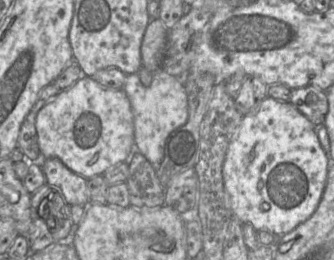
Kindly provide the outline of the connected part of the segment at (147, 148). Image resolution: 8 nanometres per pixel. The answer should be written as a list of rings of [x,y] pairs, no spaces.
[[[159,69],[154,72],[149,87],[143,86],[135,73],[126,75],[122,88],[130,101],[133,113],[135,151],[140,152],[155,170],[163,159],[168,136],[188,120],[188,100],[182,79]]]

